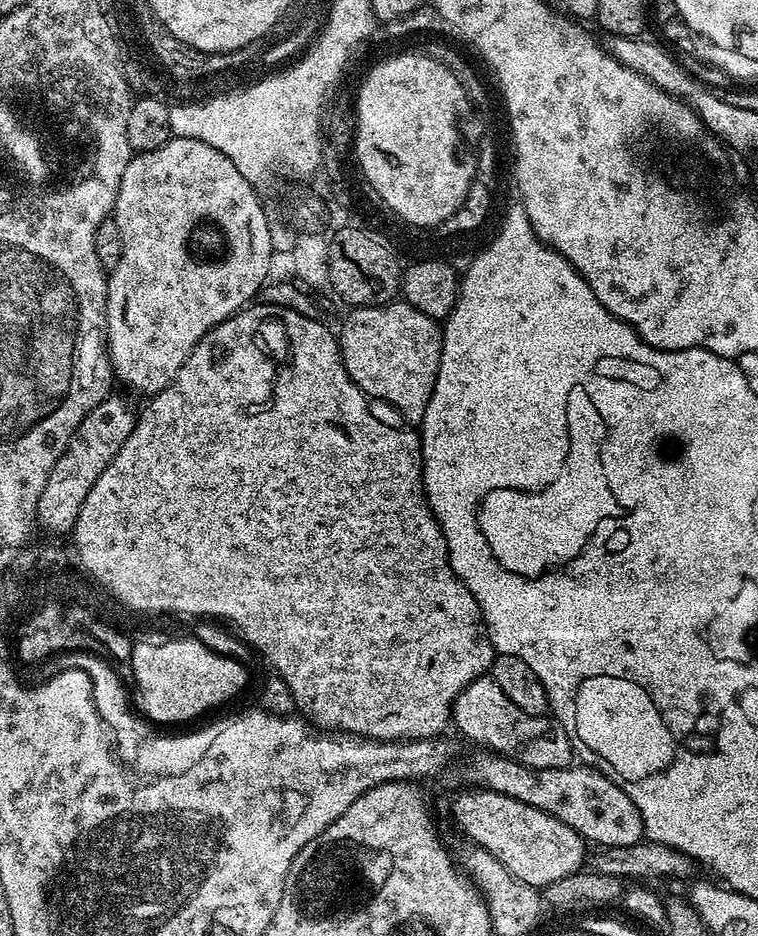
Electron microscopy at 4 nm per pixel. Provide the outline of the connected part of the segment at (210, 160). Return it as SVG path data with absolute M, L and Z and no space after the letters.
M177 136L158 146L158 150L133 155L132 161L126 166L126 174L122 174L120 189L116 195L114 219L122 234L122 258L108 276L106 302L108 315L106 347L108 359L112 361L112 371L119 383L121 380L130 391L141 392L144 398L155 396L175 378L188 355L194 350L194 346L210 329L218 327L223 320L235 316L259 293L269 279L268 267L272 264L272 256L274 257L272 229L267 215L269 216L269 213L252 188L251 182L242 178L242 174L238 174L238 166L234 166L234 162L230 162L226 154L214 150L214 146L206 146L206 142Z

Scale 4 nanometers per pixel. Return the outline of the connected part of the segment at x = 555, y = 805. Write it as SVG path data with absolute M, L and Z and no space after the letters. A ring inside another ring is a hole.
M487 750L479 753L472 760L472 765L468 768L468 776L473 780L475 787L480 790L490 792L501 792L510 798L518 798L518 802L526 802L570 826L579 836L584 837L585 841L592 840L601 849L606 848L625 848L641 843L645 839L644 823L642 814L634 802L624 793L613 780L606 778L602 773L597 772L595 768L587 766L573 766L570 768L559 768L558 770L536 770L535 768L526 768L517 760L507 760L504 756L497 756L494 752Z

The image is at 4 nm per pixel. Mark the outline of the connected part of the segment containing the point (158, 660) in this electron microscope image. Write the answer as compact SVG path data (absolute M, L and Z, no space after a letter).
M195 638L137 643L130 663L132 676L136 679L136 692L140 695L140 708L156 726L192 720L234 699L248 684L248 672L244 667L241 661L216 653Z

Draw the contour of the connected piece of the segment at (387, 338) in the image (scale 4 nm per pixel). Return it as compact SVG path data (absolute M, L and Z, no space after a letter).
M407 302L380 304L376 308L353 307L349 312L352 313L345 318L344 329L339 329L338 339L340 357L350 378L365 396L373 401L385 400L397 408L405 425L423 425L442 358L441 325Z

